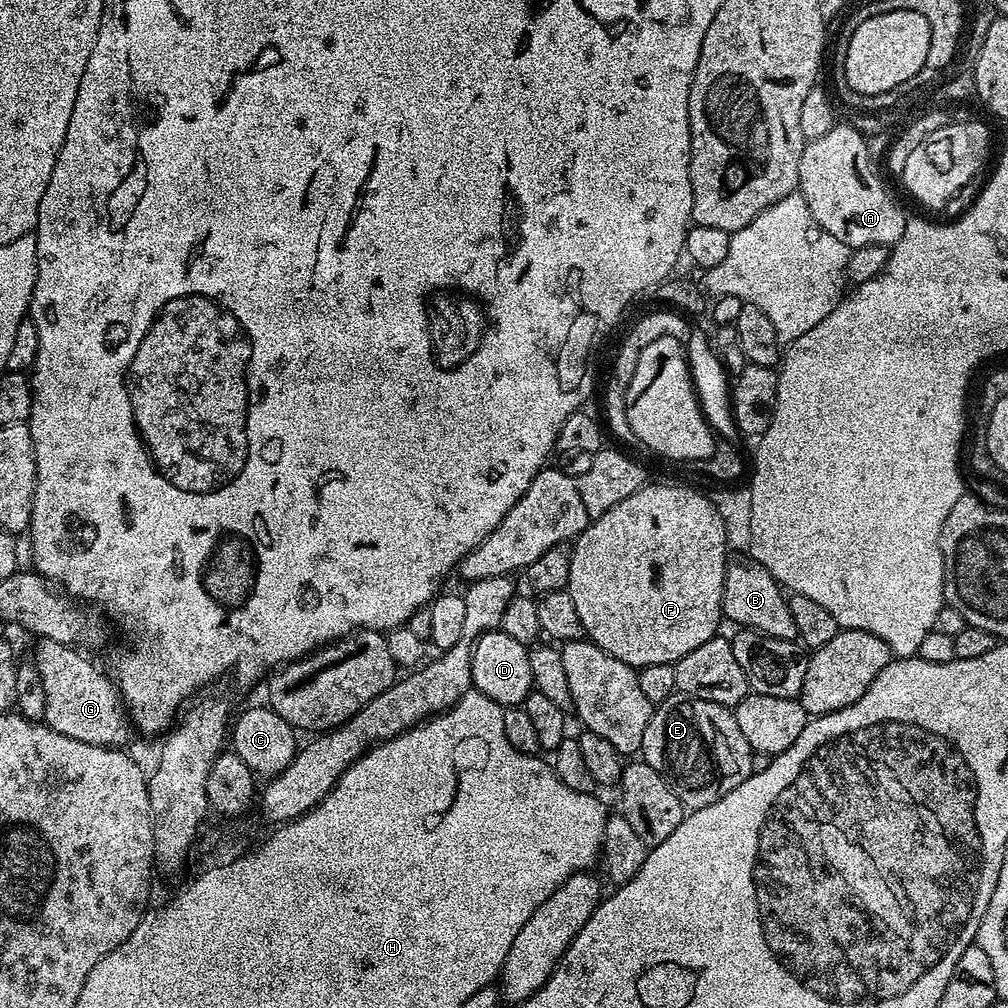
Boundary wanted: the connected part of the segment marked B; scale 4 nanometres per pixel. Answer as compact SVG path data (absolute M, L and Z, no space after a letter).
M751 558L745 560L729 559L728 569L724 575L724 589L722 590L723 615L728 616L740 628L753 628L774 638L795 641L797 639L794 617L790 614L788 596L785 589L762 566Z

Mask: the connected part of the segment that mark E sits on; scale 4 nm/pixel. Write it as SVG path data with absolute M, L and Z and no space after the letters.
M677 694L653 707L640 752L643 760L666 778L670 790L678 794L688 810L718 802L752 775L753 750L742 730L738 730L735 711L693 696Z

